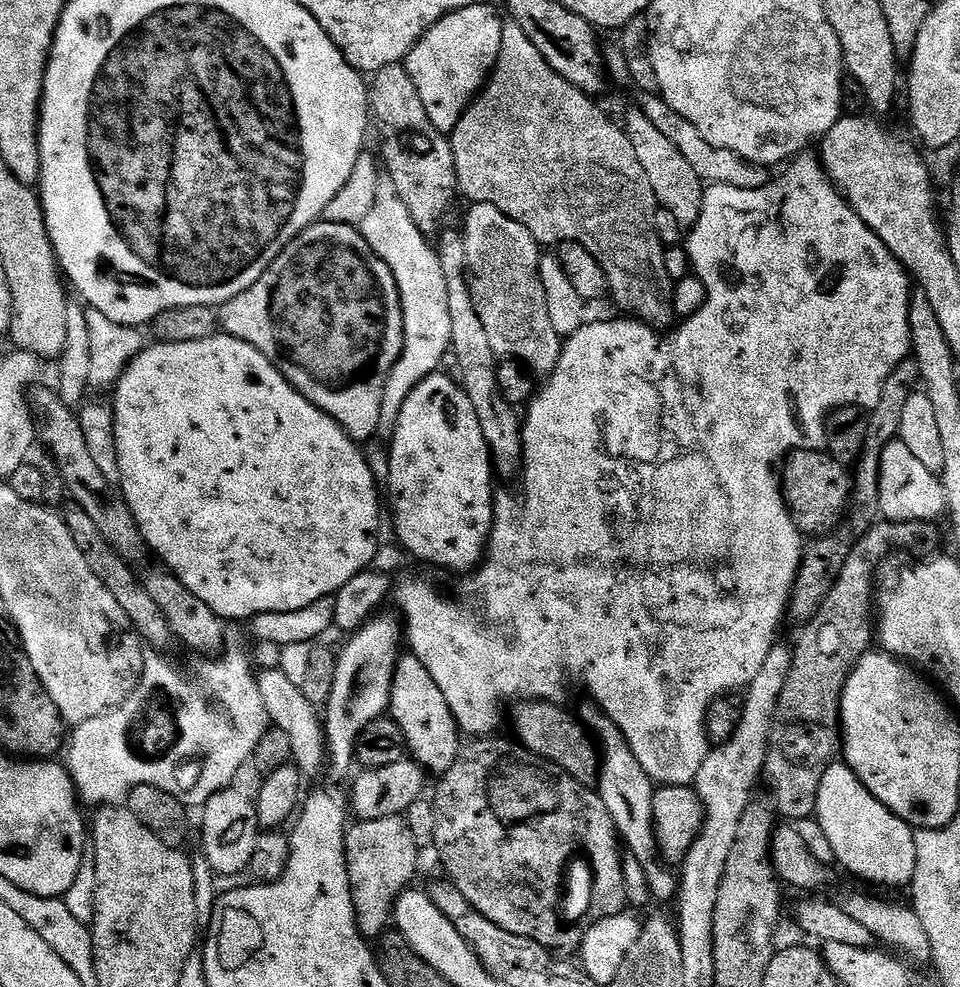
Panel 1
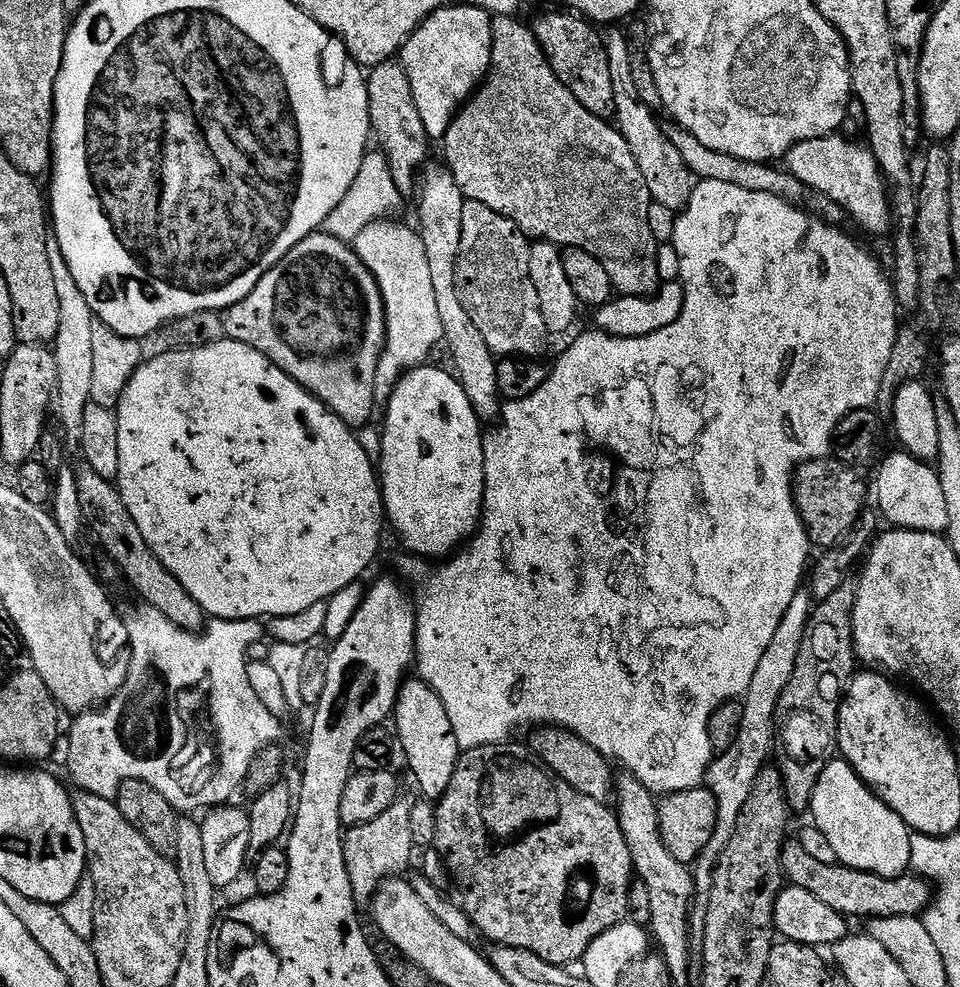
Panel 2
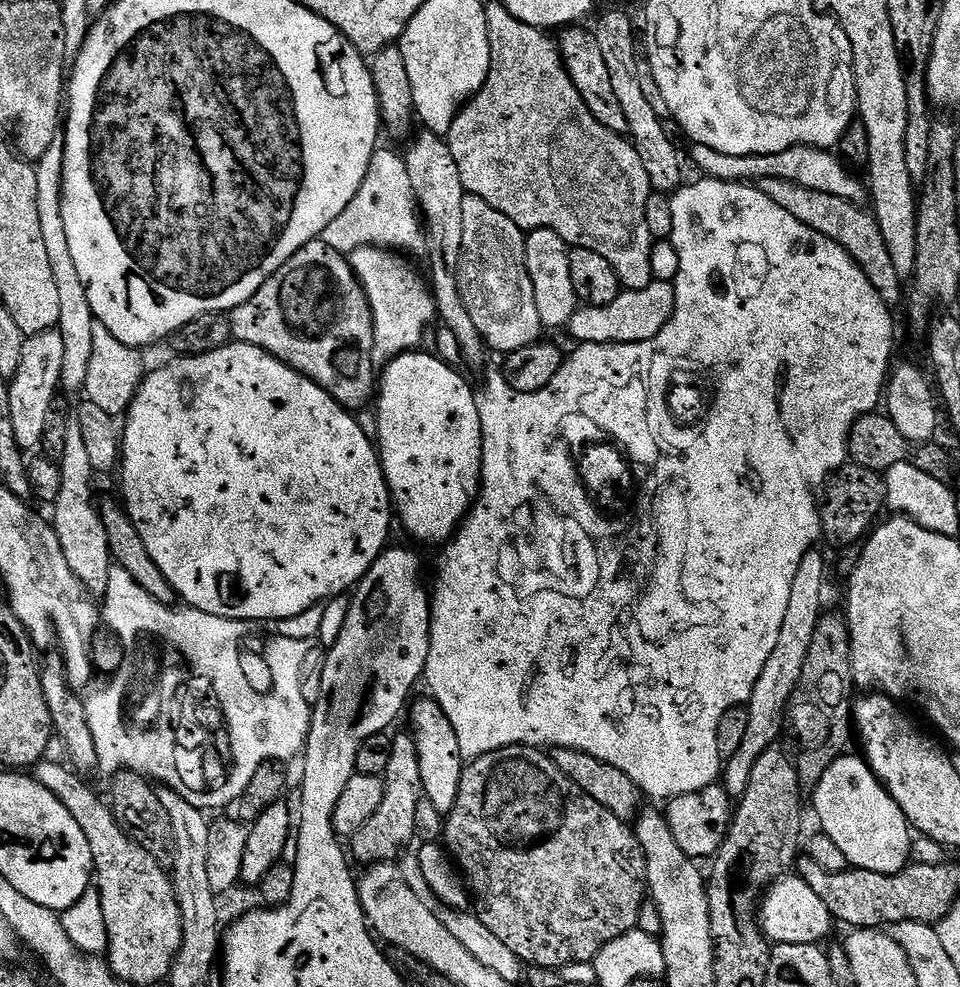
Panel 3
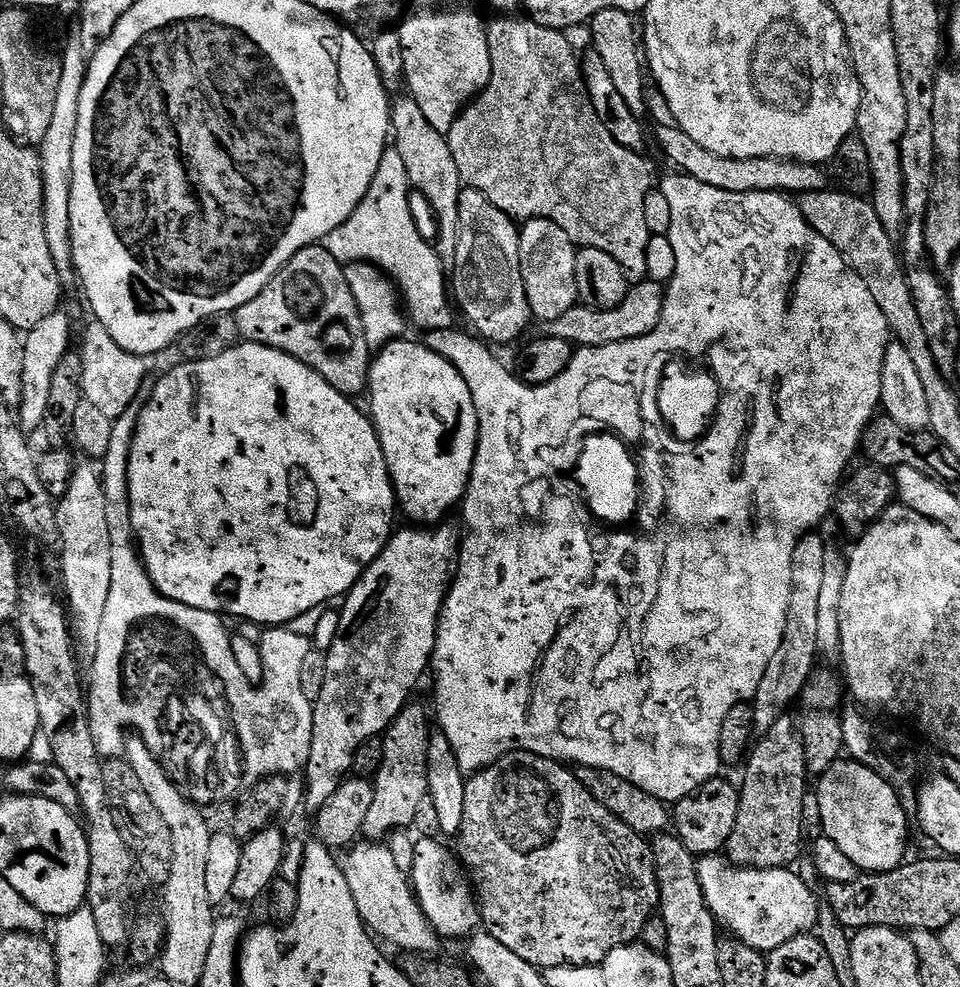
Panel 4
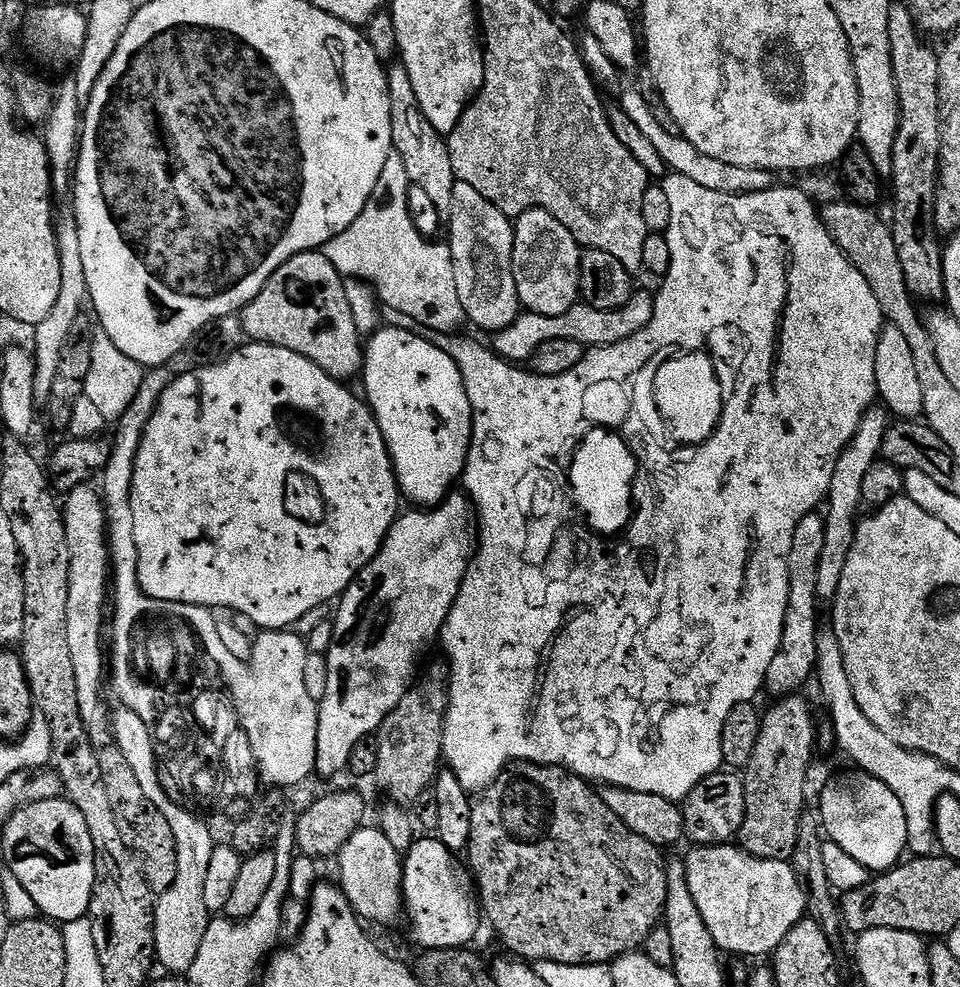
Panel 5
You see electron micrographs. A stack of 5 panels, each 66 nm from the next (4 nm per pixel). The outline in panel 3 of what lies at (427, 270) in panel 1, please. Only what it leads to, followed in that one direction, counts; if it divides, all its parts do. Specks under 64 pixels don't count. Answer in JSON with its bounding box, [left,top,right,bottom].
[358,248,438,366]

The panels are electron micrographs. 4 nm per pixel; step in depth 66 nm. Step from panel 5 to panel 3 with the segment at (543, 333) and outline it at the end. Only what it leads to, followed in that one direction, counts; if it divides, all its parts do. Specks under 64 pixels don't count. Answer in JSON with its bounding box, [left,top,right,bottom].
[566,280,676,344]

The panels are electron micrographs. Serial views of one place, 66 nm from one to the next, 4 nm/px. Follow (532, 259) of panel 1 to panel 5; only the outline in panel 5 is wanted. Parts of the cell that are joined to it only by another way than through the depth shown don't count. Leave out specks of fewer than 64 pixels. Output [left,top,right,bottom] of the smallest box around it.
[452,180,522,334]

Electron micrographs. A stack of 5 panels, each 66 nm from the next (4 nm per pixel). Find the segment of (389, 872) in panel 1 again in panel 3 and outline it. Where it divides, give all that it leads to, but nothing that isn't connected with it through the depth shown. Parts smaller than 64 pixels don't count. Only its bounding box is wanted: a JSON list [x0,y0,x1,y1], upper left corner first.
[350,734,423,866]

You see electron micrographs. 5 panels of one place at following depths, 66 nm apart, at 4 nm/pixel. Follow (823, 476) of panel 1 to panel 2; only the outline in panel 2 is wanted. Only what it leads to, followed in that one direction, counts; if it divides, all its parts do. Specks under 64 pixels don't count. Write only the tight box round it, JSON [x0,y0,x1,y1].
[794,458,870,550]

